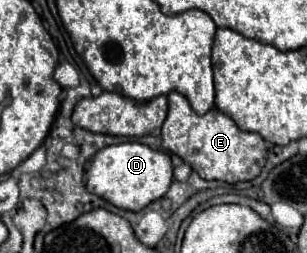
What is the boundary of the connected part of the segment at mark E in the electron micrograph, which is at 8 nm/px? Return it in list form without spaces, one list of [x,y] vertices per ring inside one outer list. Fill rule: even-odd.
[[[176,91],[168,95],[168,117],[161,127],[161,146],[164,151],[182,157],[182,161],[208,181],[252,181],[266,163],[266,143],[258,133],[238,129],[236,123],[218,109],[210,109],[204,115],[194,113],[186,97]]]

